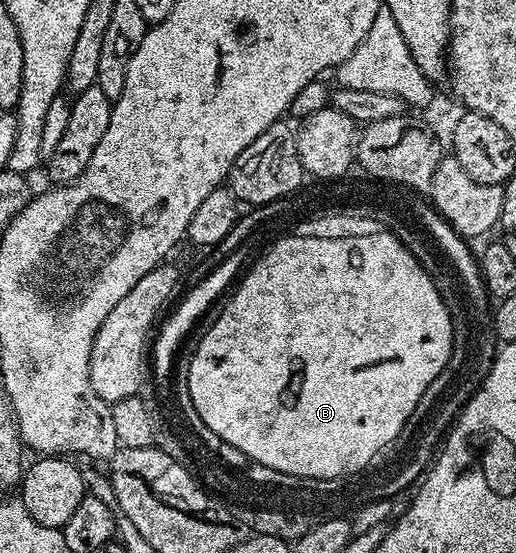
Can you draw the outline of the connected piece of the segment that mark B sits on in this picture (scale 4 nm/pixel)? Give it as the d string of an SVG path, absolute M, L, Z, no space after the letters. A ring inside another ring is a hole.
M378 233L370 240L289 240L270 242L269 252L240 276L241 284L221 311L221 316L205 331L189 359L189 388L187 394L197 411L200 426L215 433L227 445L239 449L250 463L267 465L299 478L331 479L336 475L351 475L366 470L365 466L400 436L415 411L417 402L428 386L441 373L452 355L452 319L433 279L419 260L405 246L396 246L393 239Z

